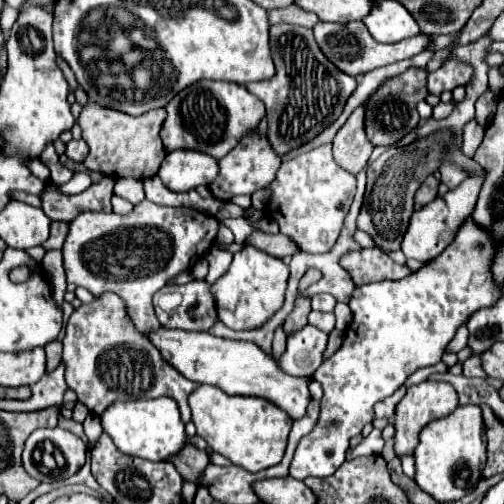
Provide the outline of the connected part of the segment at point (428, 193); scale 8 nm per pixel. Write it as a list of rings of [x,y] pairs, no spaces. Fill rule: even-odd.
[[[430,175],[428,179],[424,179],[420,191],[416,191],[416,211],[420,211],[424,205],[428,205],[436,197],[436,191],[438,191],[438,181]]]

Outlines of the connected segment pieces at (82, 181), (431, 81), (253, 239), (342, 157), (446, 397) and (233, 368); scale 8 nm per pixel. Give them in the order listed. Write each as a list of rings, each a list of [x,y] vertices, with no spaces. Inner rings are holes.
[[[80,173],[80,175],[74,175],[66,185],[59,186],[59,191],[65,195],[76,195],[88,189],[90,185],[92,185],[90,177],[86,173]]]
[[[456,61],[444,63],[438,71],[428,75],[428,91],[434,95],[440,95],[442,91],[452,91],[458,85],[466,85],[472,77],[472,67]]]
[[[254,231],[248,239],[246,239],[250,245],[254,247],[260,247],[262,251],[266,251],[268,255],[274,255],[274,257],[284,257],[284,255],[296,255],[300,253],[300,247],[294,243],[294,239],[278,233],[278,235],[266,235],[266,233],[260,233],[260,231]]]
[[[364,103],[350,115],[350,119],[344,123],[344,127],[334,137],[334,161],[344,167],[350,173],[358,173],[366,167],[372,143],[368,143],[368,137],[364,135]]]
[[[424,381],[418,385],[408,387],[408,393],[404,395],[404,399],[396,405],[396,415],[394,415],[394,423],[396,423],[396,433],[394,433],[394,451],[398,457],[404,455],[414,455],[416,451],[416,443],[418,443],[418,435],[420,431],[434,419],[440,419],[444,415],[450,415],[454,411],[454,407],[458,407],[458,395],[454,391],[454,387],[450,383],[444,381]]]
[[[164,329],[148,333],[150,341],[162,353],[162,357],[174,365],[184,377],[220,387],[228,395],[248,395],[262,397],[284,409],[292,419],[302,419],[310,403],[308,393],[309,377],[290,377],[286,375],[272,355],[266,355],[258,345],[248,341],[234,341],[214,337],[210,333],[188,333],[180,329]]]

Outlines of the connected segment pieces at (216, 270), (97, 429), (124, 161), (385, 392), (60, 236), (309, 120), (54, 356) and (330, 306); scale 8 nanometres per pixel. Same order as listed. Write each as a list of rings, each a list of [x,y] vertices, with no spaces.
[[[212,247],[212,249],[208,251],[206,259],[208,259],[208,263],[210,263],[210,273],[208,273],[206,279],[208,279],[208,283],[214,283],[224,271],[228,271],[228,267],[230,267],[230,263],[232,263],[232,253],[220,251],[220,249]]]
[[[88,415],[86,419],[84,419],[84,431],[86,431],[86,435],[88,435],[88,439],[90,439],[90,443],[88,443],[88,449],[92,449],[92,445],[94,445],[94,441],[98,439],[98,435],[102,433],[102,427],[100,427],[100,417],[96,417],[96,415]]]
[[[88,101],[82,107],[82,113],[78,117],[78,125],[82,125],[82,137],[90,147],[90,153],[84,165],[90,171],[98,171],[114,179],[154,177],[158,173],[162,159],[166,157],[160,141],[160,129],[164,119],[166,119],[166,109],[154,109],[140,117],[132,117],[132,115],[126,115],[108,107],[100,107],[98,103]]]
[[[468,217],[460,225],[454,241],[442,251],[442,255],[432,259],[412,275],[398,281],[376,281],[354,289],[348,303],[352,309],[352,323],[346,331],[348,335],[344,333],[344,343],[340,345],[340,349],[312,375],[312,379],[320,381],[324,389],[320,421],[316,429],[310,435],[302,437],[302,441],[298,443],[290,465],[292,477],[306,479],[310,475],[332,475],[346,459],[348,439],[358,435],[364,425],[374,421],[374,403],[390,397],[416,369],[436,365],[444,353],[444,347],[452,341],[460,325],[474,311],[494,305],[496,299],[500,299],[500,295],[496,295],[496,287],[492,287],[492,273],[488,271],[488,263],[492,263],[492,237],[488,237],[488,231],[480,231],[480,227],[472,223],[472,217]]]
[[[54,221],[52,223],[52,229],[50,229],[50,237],[46,239],[46,243],[42,245],[46,251],[50,251],[50,249],[62,249],[62,245],[64,245],[64,239],[66,239],[66,235],[68,235],[68,223],[64,223],[64,221]]]
[[[288,23],[272,25],[270,47],[276,65],[276,75],[270,81],[248,83],[246,89],[266,105],[266,137],[268,143],[272,143],[276,155],[282,157],[308,143],[308,139],[320,135],[324,127],[332,125],[340,117],[340,111],[344,109],[348,95],[352,95],[352,91],[356,89],[356,79],[352,79],[352,75],[344,75],[320,51],[312,35],[312,29]]]
[[[56,339],[52,341],[48,347],[44,347],[46,357],[48,357],[48,371],[56,369],[56,365],[60,365],[60,355],[62,355],[62,343]]]
[[[318,293],[312,297],[312,309],[316,311],[334,311],[336,299],[330,293]]]

